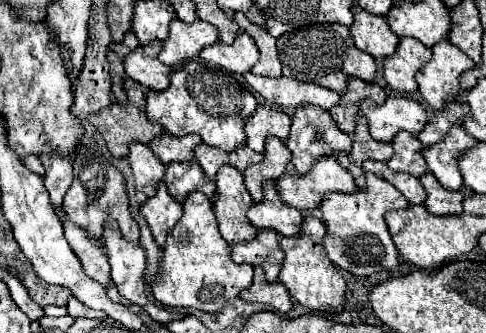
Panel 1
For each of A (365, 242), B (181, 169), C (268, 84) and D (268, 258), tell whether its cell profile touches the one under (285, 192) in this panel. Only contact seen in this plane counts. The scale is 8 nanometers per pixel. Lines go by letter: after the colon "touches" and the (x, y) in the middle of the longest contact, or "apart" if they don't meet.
A: touches (333, 191)
B: apart
C: apart
D: apart

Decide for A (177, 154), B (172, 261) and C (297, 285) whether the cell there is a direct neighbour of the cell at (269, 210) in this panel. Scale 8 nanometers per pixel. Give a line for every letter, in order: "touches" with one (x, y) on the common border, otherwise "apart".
A: apart
B: apart
C: touches (297, 231)

